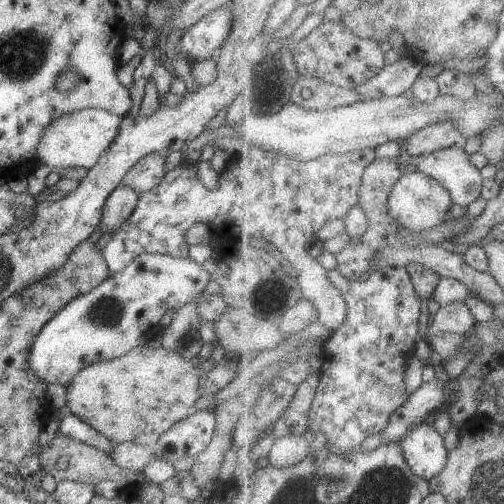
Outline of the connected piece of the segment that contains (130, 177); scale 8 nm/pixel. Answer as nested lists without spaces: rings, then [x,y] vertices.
[[[147,154],[130,167],[120,185],[134,189],[139,195],[152,190],[159,182],[162,182],[162,177],[167,172],[165,160],[166,157],[161,154]]]

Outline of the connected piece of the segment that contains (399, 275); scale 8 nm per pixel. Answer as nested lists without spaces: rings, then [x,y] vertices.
[[[386,267],[371,273],[367,281],[351,281],[337,268],[329,271],[329,275],[349,302],[349,313],[344,324],[324,342],[321,383],[311,410],[309,436],[312,438],[322,432],[329,446],[346,455],[358,449],[358,446],[362,447],[372,434],[383,433],[390,426],[393,414],[410,400],[412,394],[407,383],[408,369],[421,340],[420,320],[424,310],[413,275],[407,268]]]

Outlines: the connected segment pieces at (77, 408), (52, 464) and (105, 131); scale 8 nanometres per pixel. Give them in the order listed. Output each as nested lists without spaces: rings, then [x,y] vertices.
[[[140,345],[121,357],[106,359],[82,367],[67,384],[65,412],[78,417],[103,434],[111,443],[134,443],[153,446],[171,426],[195,412],[194,404],[200,398],[201,370],[195,360],[188,360],[164,347]]]
[[[56,434],[49,446],[44,449],[40,448],[39,461],[42,472],[52,475],[57,482],[72,481],[94,487],[102,480],[114,480],[123,488],[128,485],[142,485],[146,482],[142,472],[120,468],[106,451],[98,450],[60,434]]]
[[[93,108],[75,110],[72,114],[55,118],[39,138],[36,149],[37,160],[41,164],[53,167],[54,170],[74,167],[88,170],[98,162],[101,154],[117,137],[122,119],[121,116]]]

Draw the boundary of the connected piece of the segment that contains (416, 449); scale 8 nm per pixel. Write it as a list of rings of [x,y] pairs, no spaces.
[[[432,424],[414,427],[401,443],[410,466],[430,482],[449,465],[451,450],[446,437]]]

